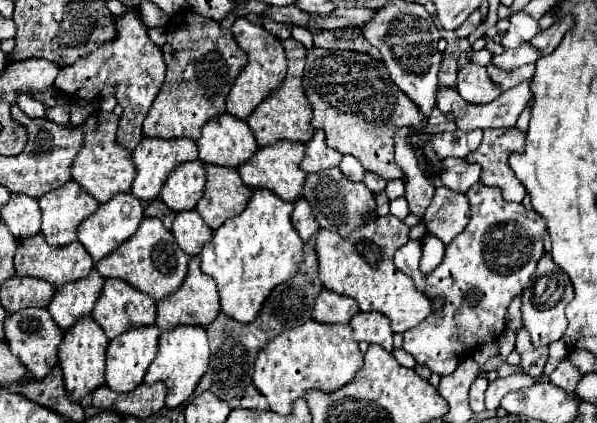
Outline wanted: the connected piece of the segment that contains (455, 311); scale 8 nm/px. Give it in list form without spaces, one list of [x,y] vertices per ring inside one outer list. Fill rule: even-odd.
[[[476,182],[466,192],[466,198],[470,202],[470,222],[466,230],[446,246],[446,254],[444,244],[428,234],[422,240],[422,260],[420,246],[414,244],[414,240],[408,240],[394,256],[396,268],[410,276],[420,292],[428,298],[444,298],[442,310],[432,312],[422,324],[404,334],[404,350],[438,376],[452,374],[466,356],[464,352],[478,350],[506,330],[506,310],[514,296],[522,294],[528,286],[544,254],[546,222],[538,212],[528,212],[522,204],[506,202],[498,190],[482,186],[482,182]],[[418,262],[424,274],[430,274],[440,262],[442,264],[430,276],[424,276],[418,270]]]

